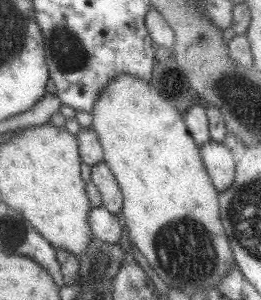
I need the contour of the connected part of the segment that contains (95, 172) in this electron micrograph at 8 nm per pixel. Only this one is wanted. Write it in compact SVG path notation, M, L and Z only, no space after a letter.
M103 161L91 166L90 181L97 187L101 206L112 214L120 213L123 197L116 178Z

